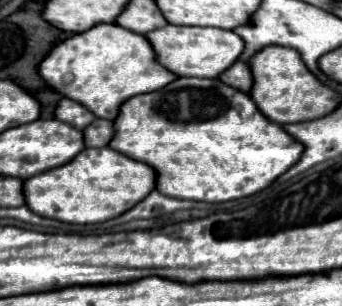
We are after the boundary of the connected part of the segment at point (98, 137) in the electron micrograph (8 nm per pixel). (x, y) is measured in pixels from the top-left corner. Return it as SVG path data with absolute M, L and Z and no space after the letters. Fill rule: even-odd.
M95 120L91 126L85 128L85 146L89 148L103 148L111 142L111 136L115 134L111 120Z

